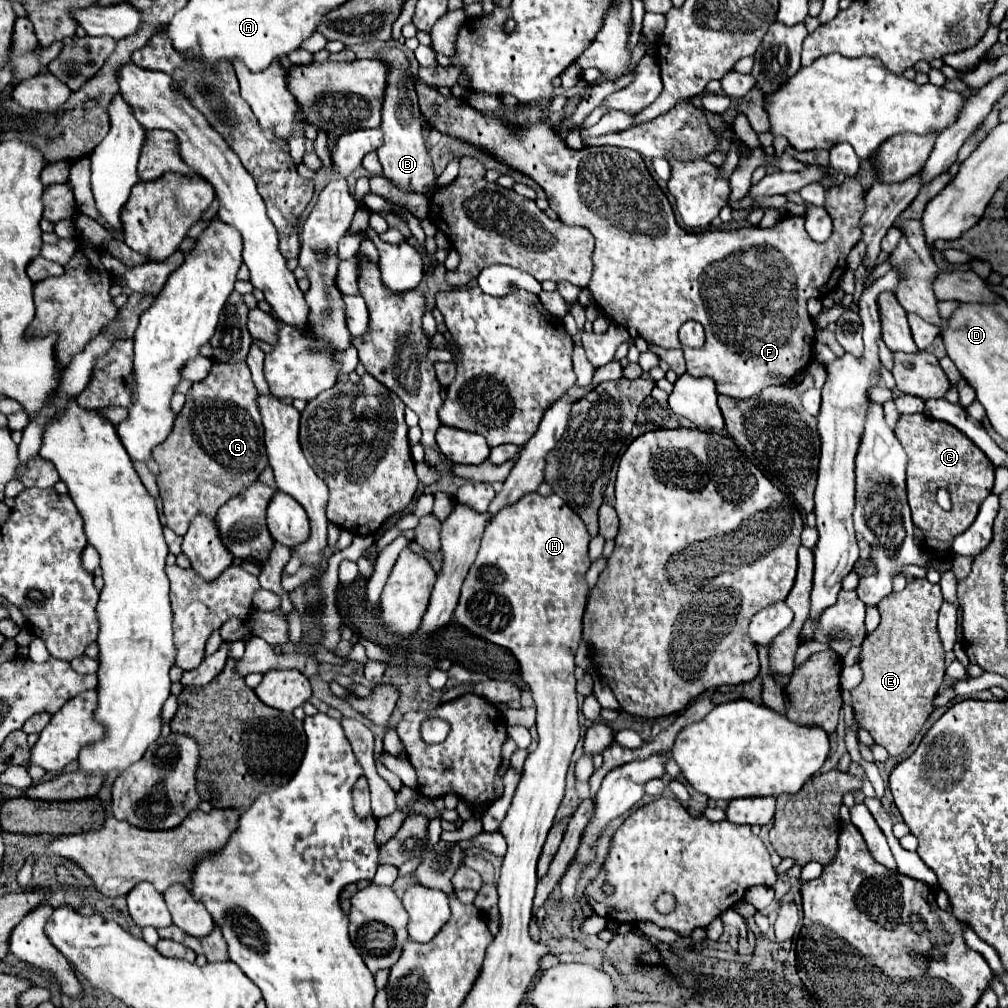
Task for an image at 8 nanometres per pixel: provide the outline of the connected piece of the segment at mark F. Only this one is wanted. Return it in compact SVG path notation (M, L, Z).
M417 80L417 96L419 96L419 106L421 106L421 112L425 116L425 120L437 128L439 132L447 132L451 136L457 136L457 138L463 138L475 146L481 146L489 152L495 154L495 158L499 158L501 162L521 170L523 174L531 176L547 194L549 198L549 206L557 212L559 220L569 224L569 226L585 226L587 230L591 230L591 234L595 236L595 252L593 252L593 278L589 282L589 290L593 294L593 298L597 300L599 308L607 314L611 314L615 318L617 324L625 326L625 328L635 328L639 332L641 338L645 338L649 344L655 344L659 348L665 348L665 350L673 350L673 348L681 348L679 344L679 338L677 338L677 332L681 328L681 324L685 324L687 320L697 320L703 324L705 328L705 346L703 348L685 348L685 360L687 360L687 374L691 376L707 376L707 378L713 378L715 384L717 384L717 392L723 394L723 396L729 396L729 398L735 398L735 400L747 400L747 398L755 398L759 396L759 392L767 386L781 386L783 380L775 380L771 374L777 374L777 376L783 376L783 378L793 378L795 374L799 374L801 370L807 368L807 364L813 360L813 342L815 342L815 326L813 326L813 320L807 312L807 300L809 298L821 298L829 292L833 292L839 284L839 278L843 276L843 268L845 268L845 258L849 254L849 250L861 240L861 226L859 226L859 220L861 220L861 214L863 214L863 188L861 184L855 180L855 178L847 178L841 186L831 186L827 192L825 192L825 204L829 208L829 216L833 220L833 234L827 242L823 244L817 244L813 242L805 228L803 228L803 218L783 218L777 226L773 228L739 228L739 230L707 230L707 232L701 232L701 234L689 234L685 230L681 230L675 222L675 216L673 216L673 210L671 210L671 204L667 200L667 196L659 190L657 182L653 180L653 176L649 174L641 154L637 154L635 150L627 150L627 148L613 148L613 146L585 146L581 150L569 150L565 146L565 142L559 138L557 132L553 132L547 124L535 124L535 126L529 126L525 130L519 130L519 132L513 132L511 126L503 124L501 120L493 118L493 116L485 116L485 114L479 114L477 110L473 110L467 102L459 100L459 98L443 98L433 86Z

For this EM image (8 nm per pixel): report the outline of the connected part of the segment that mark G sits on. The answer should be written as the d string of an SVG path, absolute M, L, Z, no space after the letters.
M243 360L213 364L209 376L201 382L195 382L193 388L187 392L187 402L183 410L177 414L171 436L159 446L155 446L155 454L153 454L161 472L157 484L163 500L163 512L167 518L167 526L175 534L185 536L191 518L195 518L197 514L205 514L213 518L229 498L233 498L235 494L257 482L257 476L269 464L265 440L263 440L265 430L261 424L257 396L259 394L251 382L251 372Z

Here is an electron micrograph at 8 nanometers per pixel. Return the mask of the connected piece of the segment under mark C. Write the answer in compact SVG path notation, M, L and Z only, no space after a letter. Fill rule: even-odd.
M927 414L901 416L895 426L895 436L907 454L907 498L913 524L923 530L925 548L945 560L951 552L953 538L973 524L981 502L991 494L995 468L965 434L959 434L951 424L939 422ZM939 488L945 488L951 496L953 508L949 512L943 512L935 502Z

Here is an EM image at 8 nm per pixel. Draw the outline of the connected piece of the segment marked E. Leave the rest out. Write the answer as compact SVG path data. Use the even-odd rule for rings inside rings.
M911 580L905 590L891 592L883 602L879 602L877 610L881 614L879 626L867 634L863 642L861 652L861 670L863 670L863 682L851 690L853 694L853 708L857 714L857 722L861 728L869 730L873 740L889 750L891 756L897 756L905 752L905 748L911 744L915 734L925 724L927 716L933 710L933 698L937 696L943 676L945 676L945 650L939 642L939 630L937 630L937 614L943 604L941 588L937 584L931 584L929 580Z

